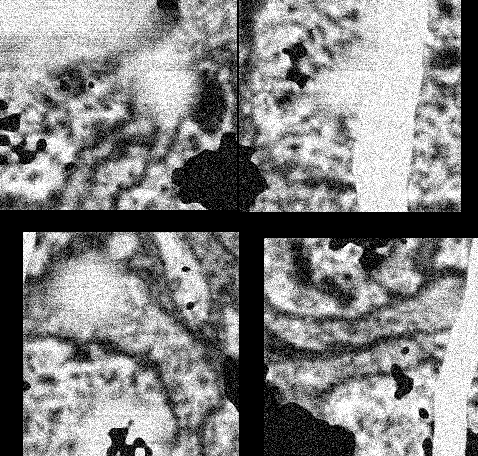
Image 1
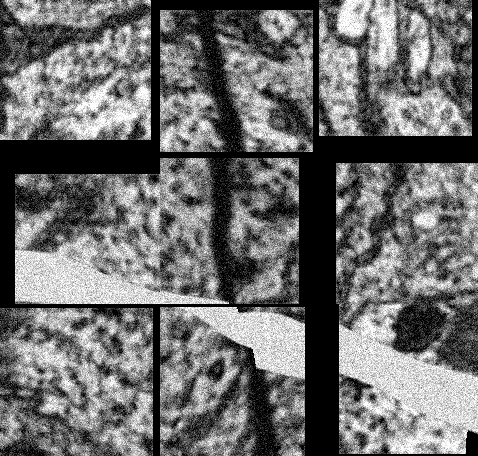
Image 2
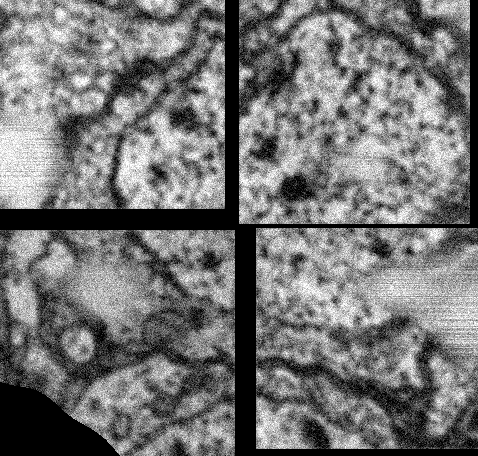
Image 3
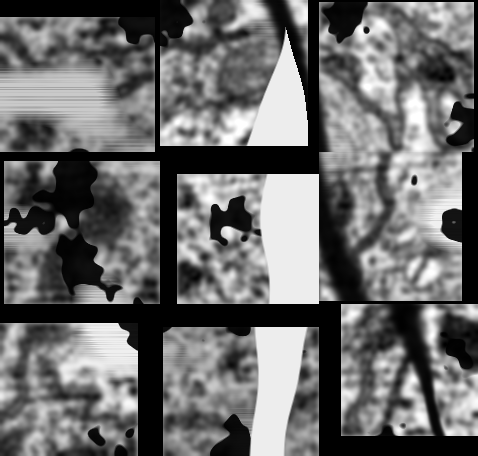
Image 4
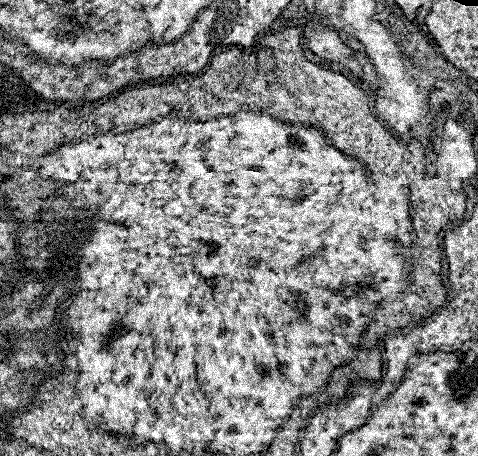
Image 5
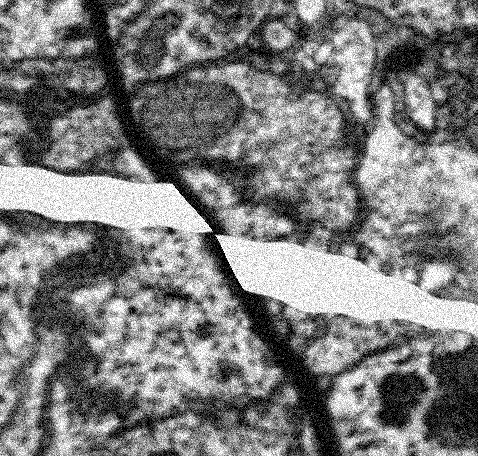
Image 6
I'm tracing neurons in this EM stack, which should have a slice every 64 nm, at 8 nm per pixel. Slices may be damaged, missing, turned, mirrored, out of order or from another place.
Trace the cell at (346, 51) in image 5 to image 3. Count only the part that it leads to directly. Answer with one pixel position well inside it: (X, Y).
(77, 343)

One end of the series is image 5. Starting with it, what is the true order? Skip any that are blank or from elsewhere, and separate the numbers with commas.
5, 1, 3, 2, 4, 6

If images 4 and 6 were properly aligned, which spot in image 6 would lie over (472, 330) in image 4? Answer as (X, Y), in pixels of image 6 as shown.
(408, 385)

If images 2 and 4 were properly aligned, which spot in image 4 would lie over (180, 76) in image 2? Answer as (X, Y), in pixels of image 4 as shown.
(215, 87)

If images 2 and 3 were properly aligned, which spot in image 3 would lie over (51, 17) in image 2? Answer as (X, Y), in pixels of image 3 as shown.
(359, 413)

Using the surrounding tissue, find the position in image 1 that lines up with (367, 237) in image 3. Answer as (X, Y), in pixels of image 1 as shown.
(310, 1)

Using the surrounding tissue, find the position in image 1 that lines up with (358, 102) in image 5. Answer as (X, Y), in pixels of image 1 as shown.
(147, 297)

